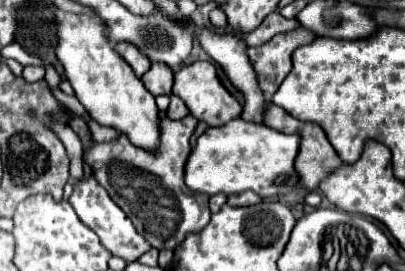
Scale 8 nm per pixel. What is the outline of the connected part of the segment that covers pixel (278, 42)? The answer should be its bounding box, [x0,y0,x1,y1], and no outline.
[248,27,316,95]

